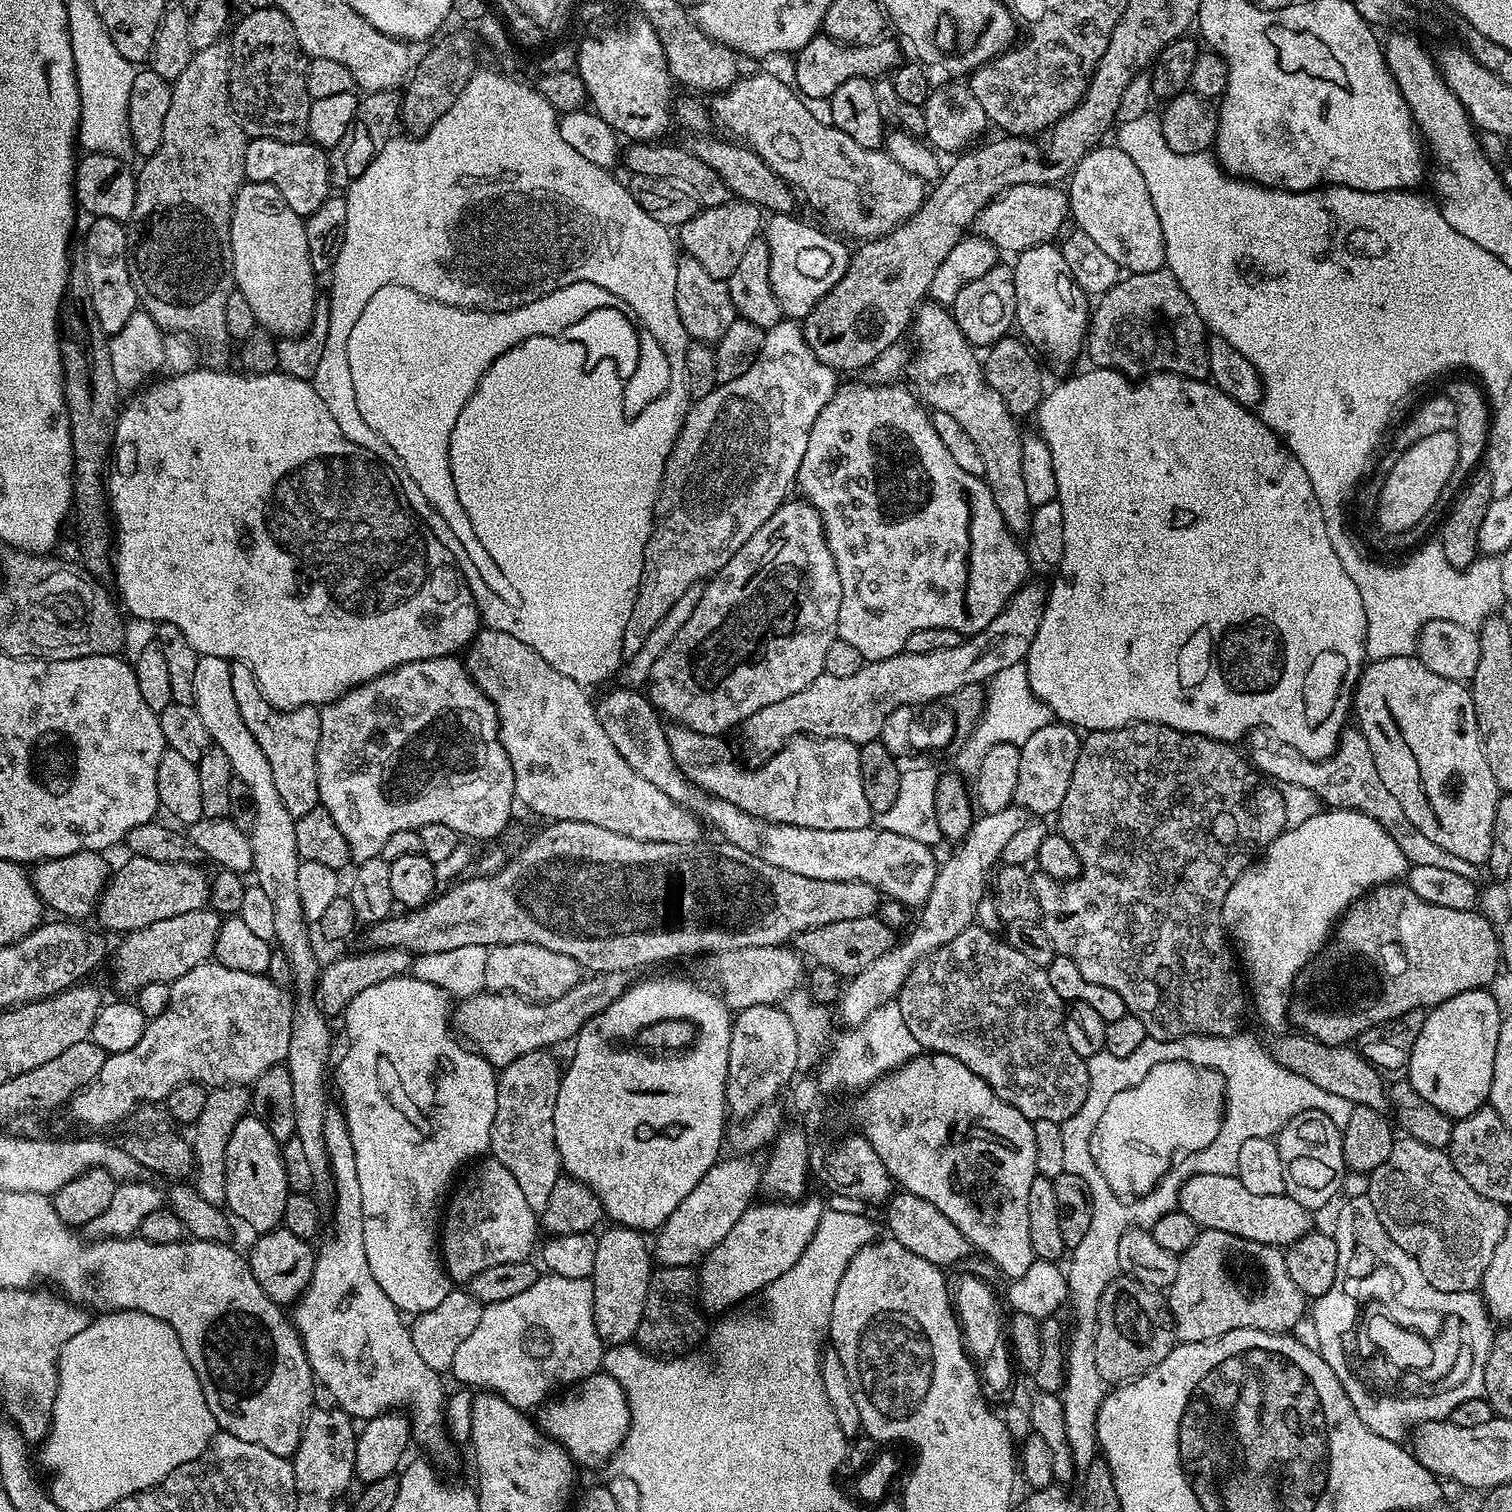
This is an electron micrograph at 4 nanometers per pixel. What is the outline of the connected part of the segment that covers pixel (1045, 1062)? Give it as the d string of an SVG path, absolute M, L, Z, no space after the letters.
M973 926L962 930L962 934L958 934L958 938L946 942L937 952L931 952L930 955L921 958L910 970L904 985L900 987L898 1003L902 1010L902 1019L906 1021L910 1034L914 1034L914 1038L918 1038L921 1049L928 1052L950 1054L950 1058L958 1058L958 1062L970 1066L970 1070L974 1070L974 1074L978 1074L978 1078L985 1080L994 1090L994 1094L998 1094L998 1098L1010 1102L1010 1106L1014 1106L1014 1110L1018 1110L1028 1120L1049 1120L1055 1124L1060 1124L1071 1118L1074 1114L1078 1114L1082 1102L1086 1102L1086 1094L1088 1093L1088 1062L1083 1060L1078 1054L1074 1054L1074 1050L1066 1038L1064 1033L1066 1001L1058 998L1057 992L1054 991L1054 986L1050 986L1050 978L1047 971L1043 967L1030 962L1014 946L1008 944L1006 939L1000 936L998 938L996 935L995 931Z

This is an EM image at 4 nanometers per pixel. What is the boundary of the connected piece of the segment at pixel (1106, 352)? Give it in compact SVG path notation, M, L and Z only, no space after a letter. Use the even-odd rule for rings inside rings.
M1159 268L1153 272L1133 272L1125 275L1111 288L1111 290L1109 290L1109 292L1105 292L1103 296L1095 301L1094 307L1090 312L1090 323L1088 325L1088 334L1086 337L1086 356L1088 352L1089 358L1092 359L1092 361L1090 361L1091 367L1109 368L1129 378L1144 378L1149 374L1171 372L1174 376L1189 376L1192 380L1208 380L1210 377L1210 354L1208 353L1209 335L1209 329L1206 327L1203 318L1198 314L1194 302L1190 302L1186 290L1182 290L1178 278L1174 278L1172 272L1164 268Z

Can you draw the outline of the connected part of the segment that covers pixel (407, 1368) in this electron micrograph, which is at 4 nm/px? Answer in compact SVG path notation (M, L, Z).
M325 1108L324 1141L330 1188L336 1191L336 1197L332 1200L332 1229L328 1237L326 1232L319 1241L320 1248L318 1244L315 1249L314 1272L306 1290L291 1309L290 1319L296 1325L296 1333L308 1355L313 1377L319 1383L321 1380L325 1390L336 1399L333 1400L335 1407L356 1422L372 1420L375 1416L383 1416L393 1410L403 1410L412 1425L412 1440L420 1443L437 1465L448 1464L455 1458L456 1452L452 1449L454 1441L444 1418L446 1391L440 1381L443 1380L441 1373L426 1366L426 1361L414 1347L411 1327L400 1309L394 1306L394 1302L382 1294L382 1286L374 1282L374 1274L370 1274L370 1262L366 1262L366 1246L362 1242L362 1186L358 1182L358 1161L354 1158L354 1142L350 1142L350 1130L343 1108Z

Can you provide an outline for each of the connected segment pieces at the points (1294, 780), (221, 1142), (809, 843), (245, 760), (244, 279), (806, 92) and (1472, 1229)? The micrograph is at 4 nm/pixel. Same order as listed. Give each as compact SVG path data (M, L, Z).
M1345 727L1335 750L1325 760L1311 760L1279 742L1273 745L1273 748L1267 748L1264 744L1253 746L1250 763L1257 772L1265 774L1279 785L1293 784L1312 790L1329 809L1345 808L1374 818L1374 822L1378 822L1378 826L1382 826L1382 830L1386 830L1386 834L1390 834L1390 838L1398 842L1398 850L1402 850L1409 865L1438 866L1442 870L1454 870L1454 874L1462 874L1468 880L1477 879L1477 865L1442 850L1442 846L1430 842L1430 838L1426 838L1426 834L1422 834L1422 830L1418 830L1418 826L1414 826L1414 822L1406 818L1401 804L1394 799L1394 794L1390 794L1390 790L1382 786L1378 766L1374 766L1374 754L1370 754L1370 742L1366 742L1359 727Z
M225 1086L215 1089L214 1094L206 1098L202 1114L198 1114L196 1123L191 1125L190 1143L192 1163L194 1165L194 1187L206 1202L220 1206L226 1198L226 1142L234 1126L244 1116L249 1115L252 1107L252 1093L244 1086Z
M623 686L616 687L614 692L608 692L599 701L595 701L594 707L596 709L596 720L602 726L602 730L606 730L606 738L610 738L610 742L614 742L614 750L618 750L618 754L630 762L630 766L638 774L642 774L642 778L646 778L646 782L651 782L654 786L658 786L658 790L662 790L662 794L666 794L666 798L670 798L675 804L681 804L682 807L688 809L690 812L696 813L697 817L701 821L713 824L718 831L721 832L723 839L729 844L738 846L738 850L746 850L746 854L754 854L754 858L762 858L762 862L770 862L770 866L778 866L782 870L790 870L790 874L802 874L802 878L818 878L822 882L862 882L863 884L869 884L879 890L887 899L896 900L898 903L907 906L909 909L919 909L924 903L930 898L930 890L934 890L934 880L938 871L938 859L931 847L922 842L918 842L914 838L906 838L902 834L894 834L890 830L882 830L875 826L869 826L866 828L859 828L858 830L814 830L813 828L807 828L806 826L798 826L797 824L775 824L769 820L763 820L757 816L751 816L746 814L745 811L738 810L738 806L734 806L730 802L720 800L716 796L711 796L710 793L702 791L701 788L697 788L696 785L684 777L684 771L676 765L676 760L670 754L670 746L668 745L667 733L664 726L660 726L661 717L658 715L655 708L652 707L652 701L648 699L647 695L643 691L634 688L625 688Z
M200 656L194 670L194 707L198 718L206 725L213 745L230 758L232 775L241 780L250 790L250 809L254 814L252 837L252 872L259 886L270 896L273 910L276 912L276 937L286 949L291 961L292 974L297 981L315 981L318 966L312 957L312 948L308 945L309 925L302 919L300 895L296 885L296 875L300 865L300 853L296 851L296 820L282 804L278 790L274 788L274 774L270 774L270 762L262 754L262 746L254 742L254 734L246 730L246 722L238 712L238 702L234 702L234 689L230 683L229 661L217 656Z
M246 182L238 190L236 203L232 206L230 246L232 247L232 278L235 287L250 302L257 325L267 328L277 337L303 336L316 316L316 280L318 274L310 262L310 249L306 246L305 217L294 214L285 202L284 195L273 184Z
M817 34L813 40L795 53L796 80L794 87L801 97L809 101L827 101L842 86L842 82L850 82L850 78L867 76L880 78L891 73L901 63L900 48L890 41L881 39L879 42L866 44L841 44L838 40L823 34Z
M1411 1138L1397 1139L1386 1162L1368 1176L1368 1197L1374 1210L1378 1210L1386 1234L1418 1262L1430 1286L1447 1292L1474 1292L1483 1285L1486 1266L1490 1266L1490 1258L1494 1258L1494 1250L1498 1250L1498 1242L1502 1242L1502 1234L1506 1234L1510 1212L1505 1205L1482 1198L1482 1194L1454 1170L1445 1149L1426 1146Z

